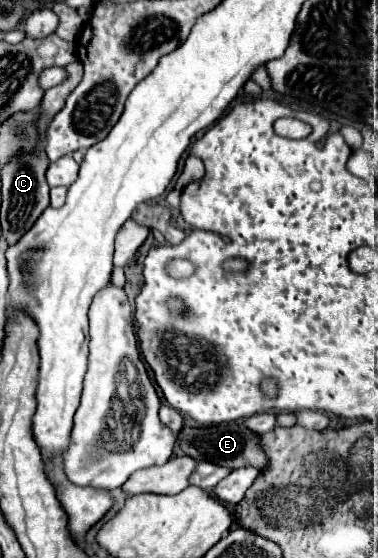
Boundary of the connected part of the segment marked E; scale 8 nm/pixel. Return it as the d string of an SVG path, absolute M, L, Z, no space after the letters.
M223 422L215 426L199 426L199 428L189 428L183 426L181 432L177 434L177 442L185 454L189 454L193 460L205 460L213 462L217 466L225 468L241 468L241 466L253 466L257 470L265 468L265 454L259 444L259 436L253 434L249 428L245 428L241 422Z

